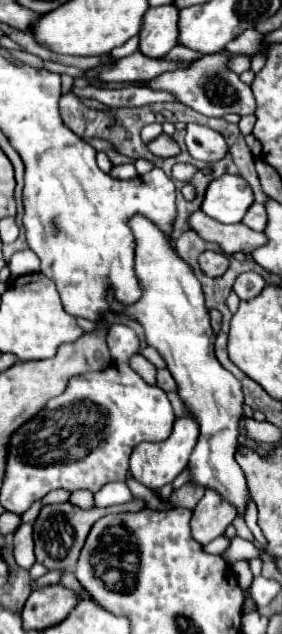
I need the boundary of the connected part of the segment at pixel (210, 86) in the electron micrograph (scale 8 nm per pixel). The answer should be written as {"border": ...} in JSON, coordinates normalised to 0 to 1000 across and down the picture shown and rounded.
{"border":[[[766,82],[766,85],[723,88],[709,95],[688,95],[674,101],[674,107],[660,107],[660,110],[617,110],[617,114],[574,117],[567,123],[532,126],[525,139],[610,145],[631,155],[631,161],[688,170],[695,177],[709,177],[723,183],[787,186],[816,177],[830,177],[844,183],[901,180],[908,177],[908,161],[901,161],[894,142],[887,142],[879,132],[851,129],[851,123],[801,107],[801,98],[809,98],[801,85],[809,82]]]}

